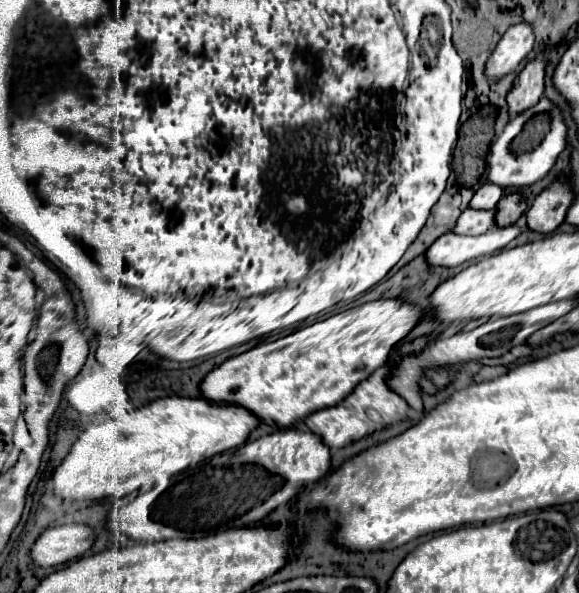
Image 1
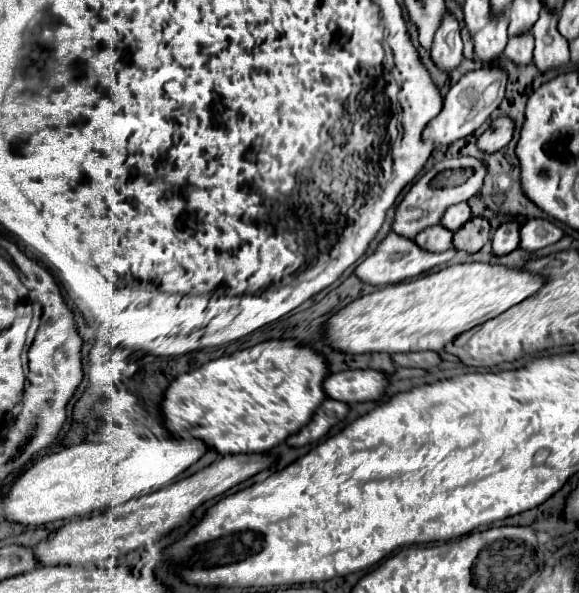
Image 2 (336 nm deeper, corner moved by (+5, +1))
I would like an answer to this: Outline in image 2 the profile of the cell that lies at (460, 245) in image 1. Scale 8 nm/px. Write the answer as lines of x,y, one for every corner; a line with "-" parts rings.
390,233
380,245
378,249
368,255
358,267
356,267
356,275
364,281
364,283
370,283
370,285
392,285
392,283
402,283
406,279
412,279
412,277
418,277
420,273
436,267
436,265
442,265
442,263
448,263
452,257
456,255
456,249
448,249
448,251
442,251
442,253
432,253
432,251
426,251
422,247
418,247
412,239
408,237
402,237
402,235
396,235
396,233

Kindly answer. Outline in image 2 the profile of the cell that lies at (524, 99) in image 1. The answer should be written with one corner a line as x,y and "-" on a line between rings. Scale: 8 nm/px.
498,117
490,123
490,129
478,137
478,147
486,153
494,153
512,141
514,121
510,117

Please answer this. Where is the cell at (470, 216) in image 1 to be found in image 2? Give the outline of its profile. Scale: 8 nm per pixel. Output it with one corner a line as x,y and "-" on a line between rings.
432,225
420,231
414,241
428,251
446,251
454,247
454,233
444,225

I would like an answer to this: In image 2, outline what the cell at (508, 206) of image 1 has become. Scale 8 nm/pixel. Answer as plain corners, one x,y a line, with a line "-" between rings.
472,217
464,227
454,233
456,249
464,249
468,253
480,251
490,241
490,223
484,217

